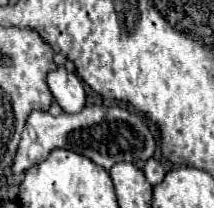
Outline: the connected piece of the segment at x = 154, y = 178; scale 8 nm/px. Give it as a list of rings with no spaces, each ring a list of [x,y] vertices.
[[[152,158],[152,160],[148,160],[148,162],[144,164],[144,174],[146,174],[148,182],[150,182],[152,186],[156,186],[156,184],[160,184],[160,182],[164,180],[166,170],[162,168],[162,164],[160,164],[160,162],[156,162],[156,160]]]

